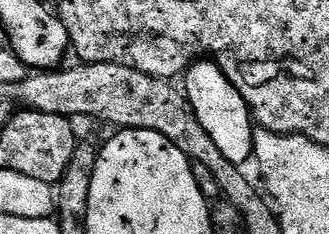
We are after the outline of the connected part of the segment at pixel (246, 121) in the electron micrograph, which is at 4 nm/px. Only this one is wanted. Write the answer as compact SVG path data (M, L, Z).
M196 61L185 72L185 94L193 105L193 113L197 113L197 121L205 128L205 133L213 137L217 149L225 156L225 161L233 161L240 165L250 164L255 150L256 128L253 126L251 110L247 102L237 93L237 89L229 81L229 77L213 61Z

